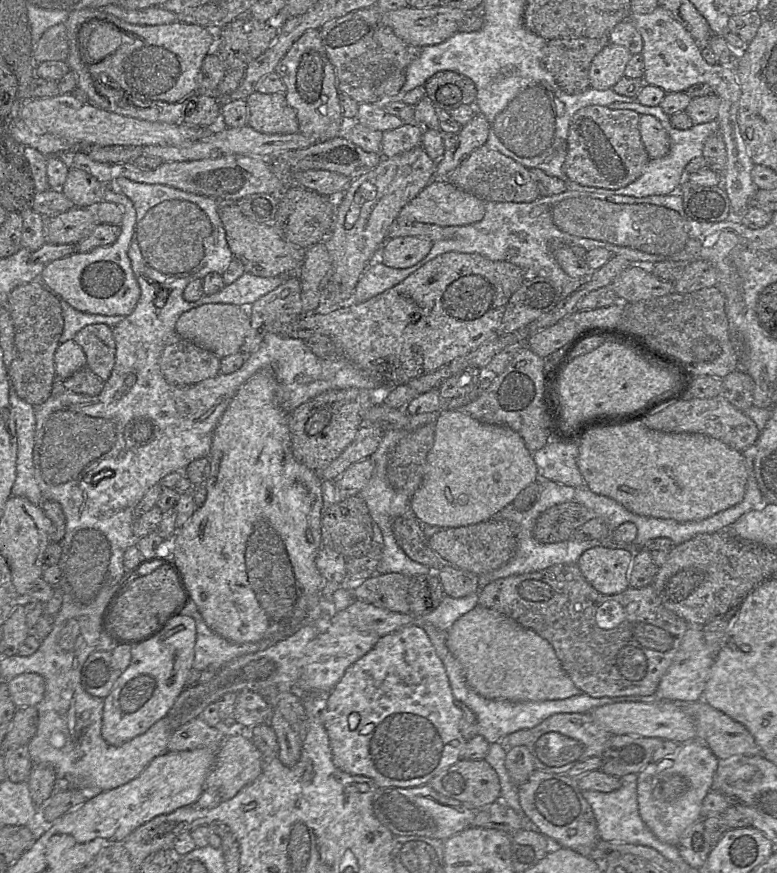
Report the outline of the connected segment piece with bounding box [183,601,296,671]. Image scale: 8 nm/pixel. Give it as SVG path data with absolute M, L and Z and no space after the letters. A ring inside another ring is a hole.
M190 601L184 614L195 621L196 640L194 645L193 669L199 671L206 667L219 670L231 660L245 654L264 650L278 641L293 634L293 624L257 642L234 643L214 633L204 622L197 606Z

